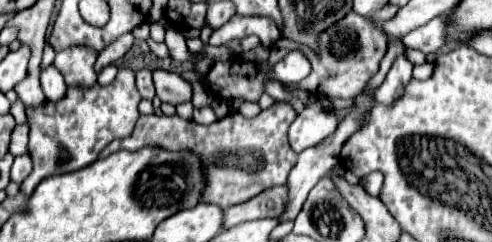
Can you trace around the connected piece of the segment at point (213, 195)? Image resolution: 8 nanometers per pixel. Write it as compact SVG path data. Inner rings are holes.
M276 102L270 108L262 110L256 118L244 118L240 112L230 112L210 126L200 126L194 120L184 120L178 114L174 116L140 116L134 132L128 138L118 138L110 142L100 158L110 156L118 150L140 150L148 144L158 144L166 150L188 148L194 154L200 154L206 168L208 188L202 194L204 202L214 202L222 208L246 202L260 194L262 190L288 182L292 166L296 166L298 154L290 148L286 132L294 122L296 112L284 104ZM266 158L266 162L264 162Z

